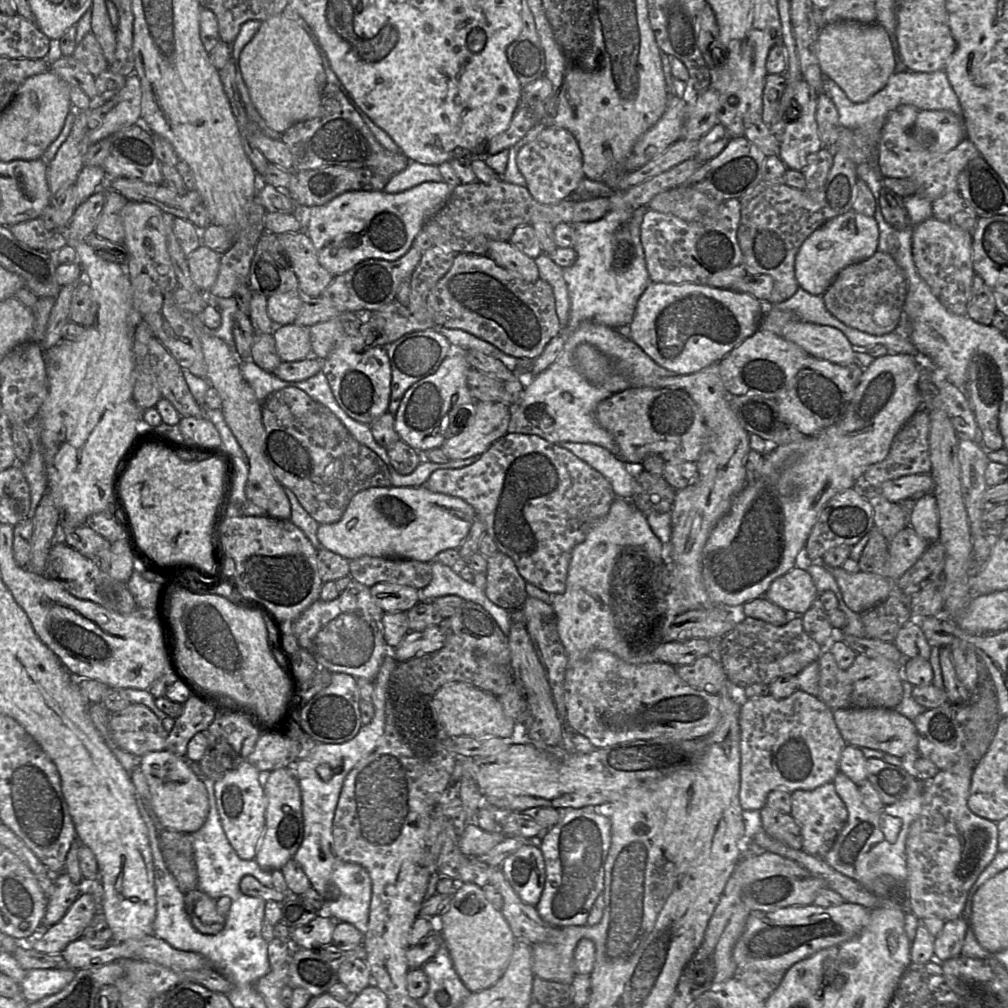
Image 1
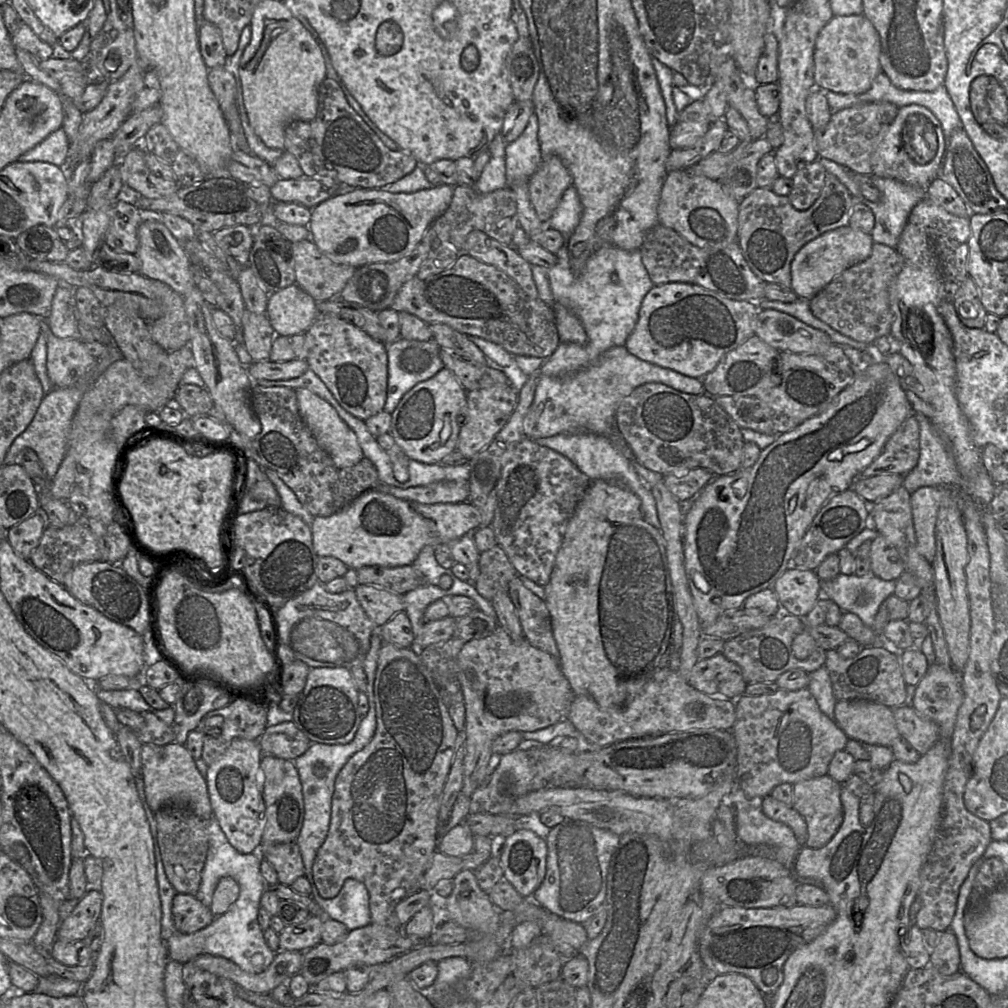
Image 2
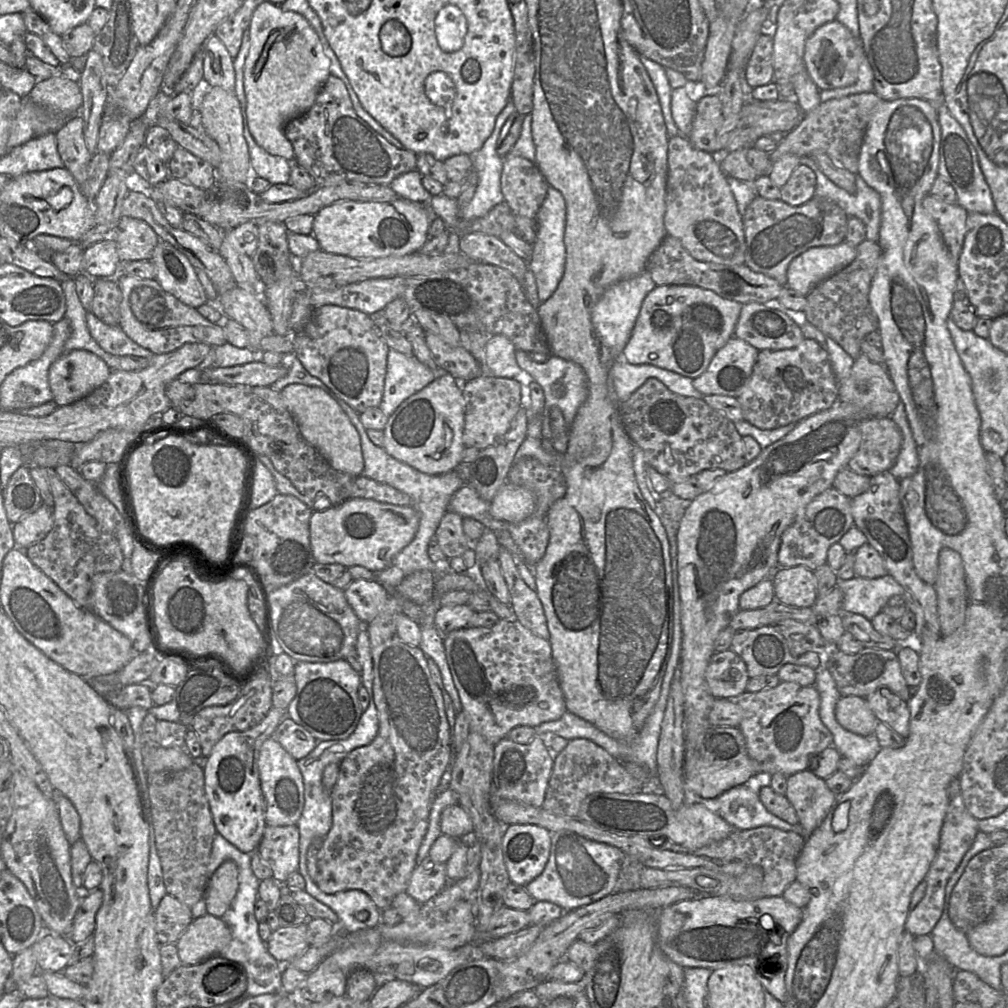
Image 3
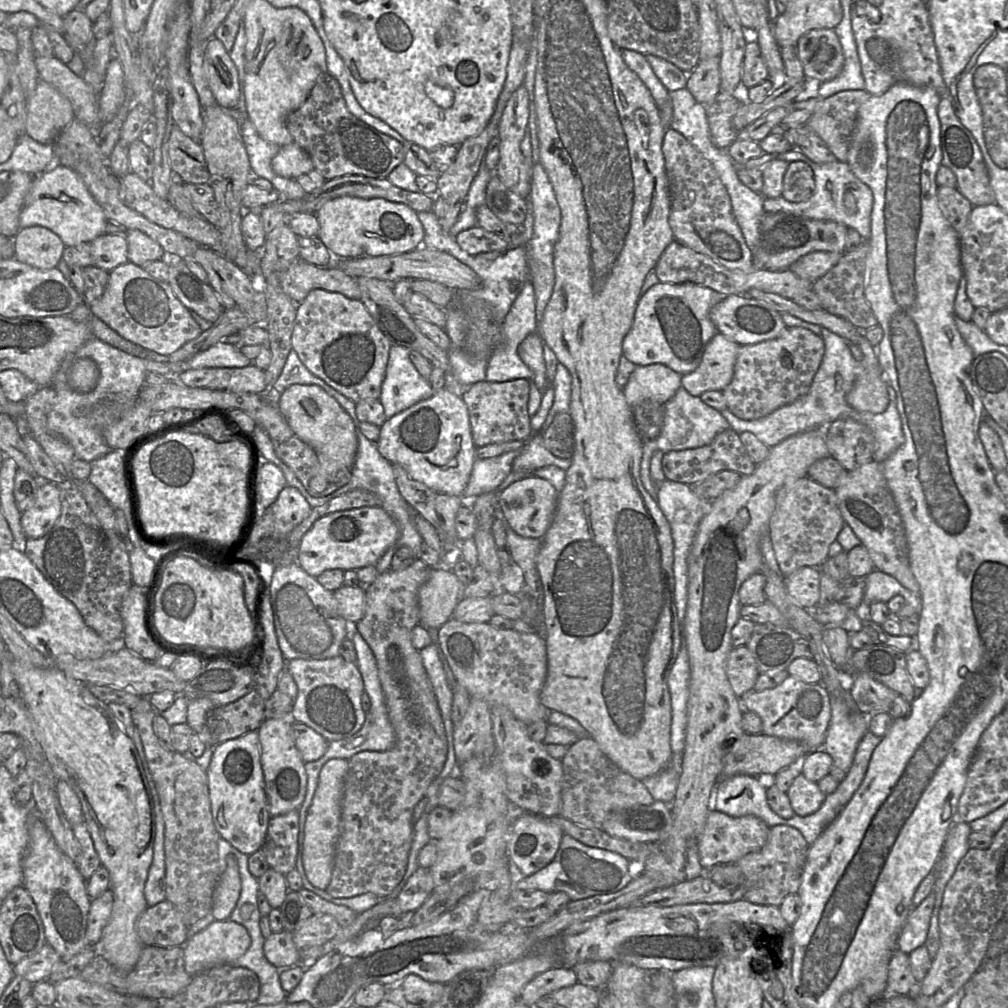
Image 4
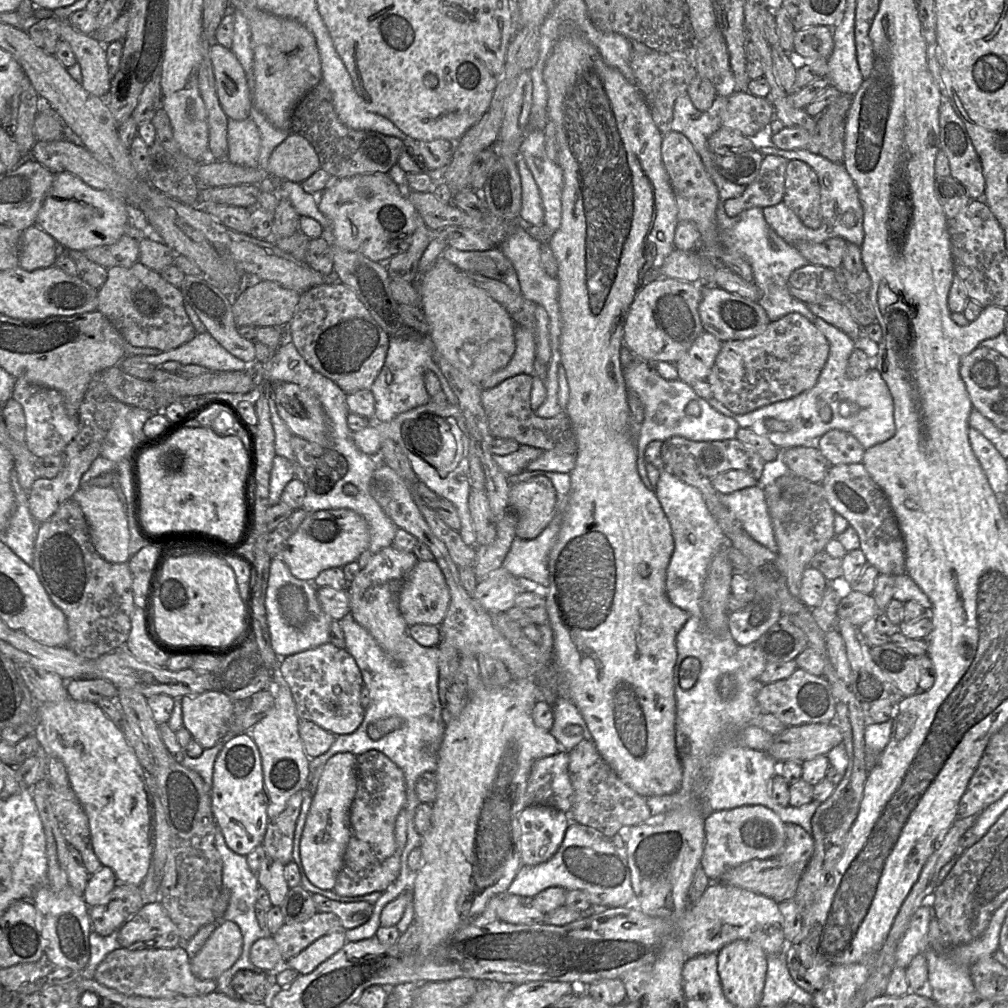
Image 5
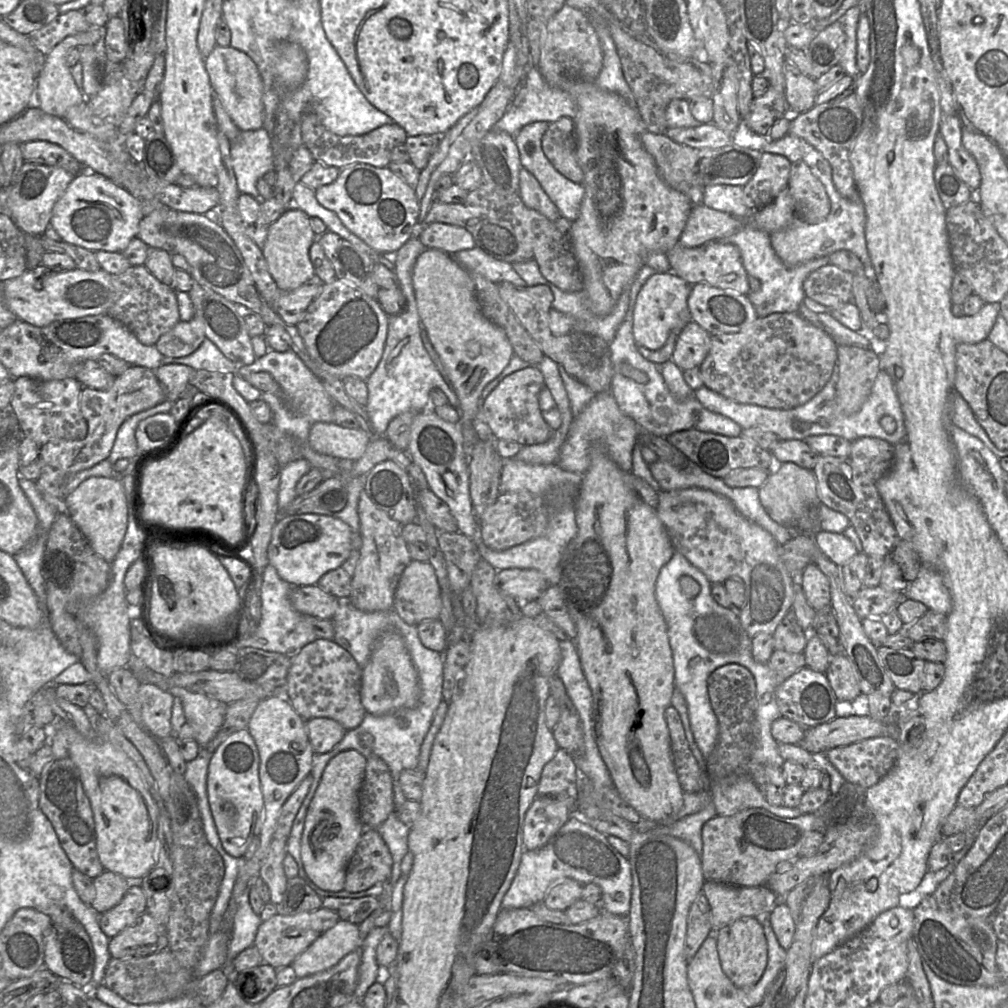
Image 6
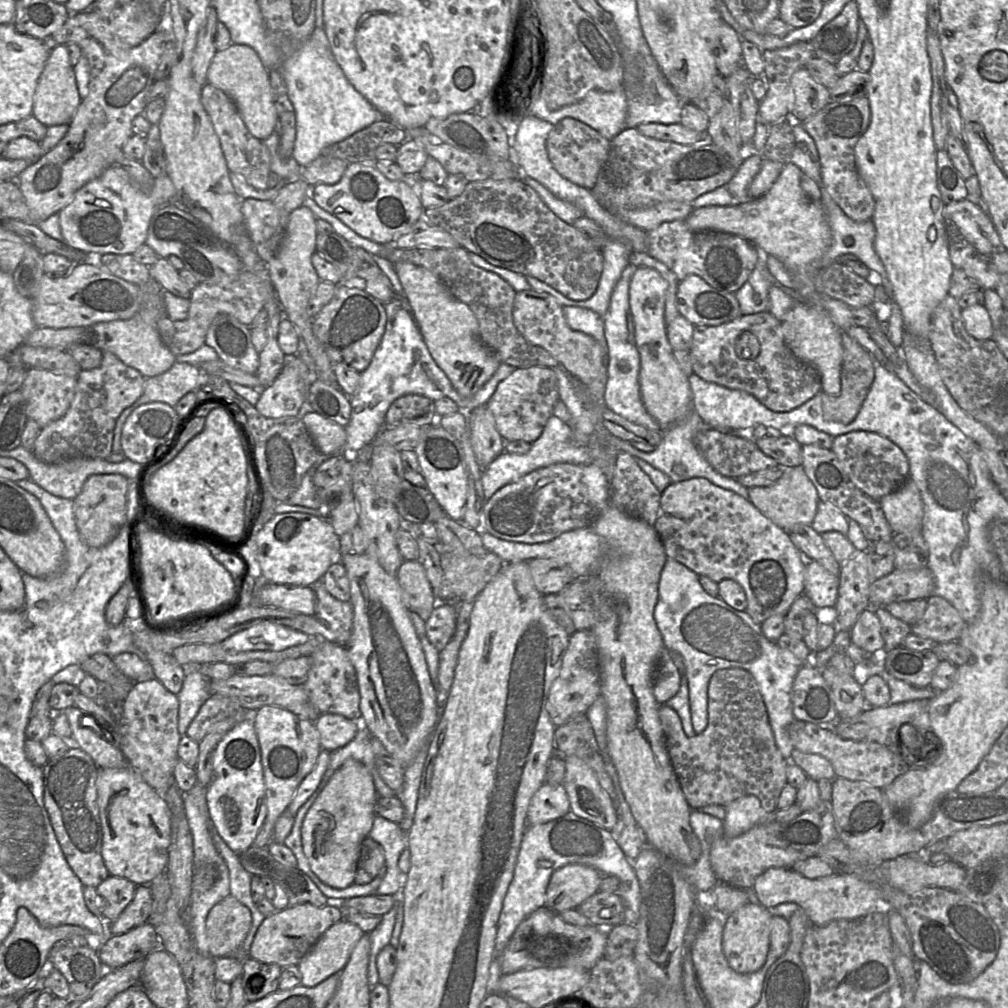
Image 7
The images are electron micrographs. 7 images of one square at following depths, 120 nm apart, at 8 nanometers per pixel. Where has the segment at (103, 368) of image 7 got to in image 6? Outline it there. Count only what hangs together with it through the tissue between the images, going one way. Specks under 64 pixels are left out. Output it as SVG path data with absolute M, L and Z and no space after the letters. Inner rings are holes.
M129 366L115 378L108 390L83 387L80 394L80 410L87 422L87 435L81 440L52 440L40 447L38 459L42 461L42 471L36 486L42 497L62 509L65 499L64 487L68 478L107 459L122 423L130 416L160 404L166 398L166 392L154 371L141 366Z

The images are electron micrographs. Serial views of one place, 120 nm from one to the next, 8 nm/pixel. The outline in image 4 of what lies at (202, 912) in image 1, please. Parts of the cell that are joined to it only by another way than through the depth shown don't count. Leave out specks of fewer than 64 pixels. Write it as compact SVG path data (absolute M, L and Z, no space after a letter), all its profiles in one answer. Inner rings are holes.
M168 900L148 906L136 922L136 932L144 946L184 946L187 931L181 914Z

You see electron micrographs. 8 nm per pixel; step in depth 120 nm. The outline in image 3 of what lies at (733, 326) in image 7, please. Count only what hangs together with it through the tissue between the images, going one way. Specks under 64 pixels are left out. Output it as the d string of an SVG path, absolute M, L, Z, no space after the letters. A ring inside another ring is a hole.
M804 338L796 347L784 350L761 350L751 376L737 397L743 420L763 430L772 430L798 422L830 408L838 400L836 379L824 346Z

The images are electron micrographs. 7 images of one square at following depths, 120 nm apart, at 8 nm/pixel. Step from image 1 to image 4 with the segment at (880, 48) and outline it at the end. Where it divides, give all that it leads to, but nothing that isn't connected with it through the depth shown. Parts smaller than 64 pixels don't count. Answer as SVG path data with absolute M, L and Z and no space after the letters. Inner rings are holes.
M812 29L802 35L795 46L806 78L825 82L841 72L844 55L833 29Z

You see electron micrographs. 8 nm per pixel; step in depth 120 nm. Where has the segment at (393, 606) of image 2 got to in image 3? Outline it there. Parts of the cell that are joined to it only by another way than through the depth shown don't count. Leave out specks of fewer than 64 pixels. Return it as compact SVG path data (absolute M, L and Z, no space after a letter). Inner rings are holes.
M354 580L344 594L360 621L368 624L382 610L390 591L377 580Z

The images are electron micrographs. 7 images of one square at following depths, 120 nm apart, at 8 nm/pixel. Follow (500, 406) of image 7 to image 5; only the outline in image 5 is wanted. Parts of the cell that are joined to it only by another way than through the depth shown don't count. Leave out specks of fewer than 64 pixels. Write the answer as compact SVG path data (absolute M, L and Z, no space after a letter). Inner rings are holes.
M518 374L495 387L482 389L481 402L493 438L515 440L520 446L531 446L543 451L554 450L576 455L577 442L570 418L561 412L553 418L540 418L531 409L533 376Z

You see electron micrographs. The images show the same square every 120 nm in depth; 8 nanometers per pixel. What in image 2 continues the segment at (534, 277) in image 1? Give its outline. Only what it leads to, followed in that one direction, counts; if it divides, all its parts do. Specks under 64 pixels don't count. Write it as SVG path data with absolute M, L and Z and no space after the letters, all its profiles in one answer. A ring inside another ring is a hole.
M474 230L468 235L465 243L465 252L461 254L468 254L483 263L502 270L517 282L528 297L532 299L538 298L537 287L532 276L532 266L519 255L518 251L512 245L504 245L484 232Z

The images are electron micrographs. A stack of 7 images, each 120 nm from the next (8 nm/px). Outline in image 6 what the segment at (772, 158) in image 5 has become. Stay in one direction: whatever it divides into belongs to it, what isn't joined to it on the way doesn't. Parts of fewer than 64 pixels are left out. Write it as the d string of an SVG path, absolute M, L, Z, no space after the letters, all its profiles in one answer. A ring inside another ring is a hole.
M763 152L759 168L743 186L743 202L751 210L772 203L788 187L791 162L784 156Z

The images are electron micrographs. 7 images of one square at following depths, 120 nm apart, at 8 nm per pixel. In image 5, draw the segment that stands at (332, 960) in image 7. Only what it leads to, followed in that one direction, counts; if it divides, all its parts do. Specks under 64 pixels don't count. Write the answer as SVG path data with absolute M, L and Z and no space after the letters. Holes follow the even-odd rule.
M342 929L320 937L284 965L296 970L300 975L311 973L345 945L345 932L346 930Z

